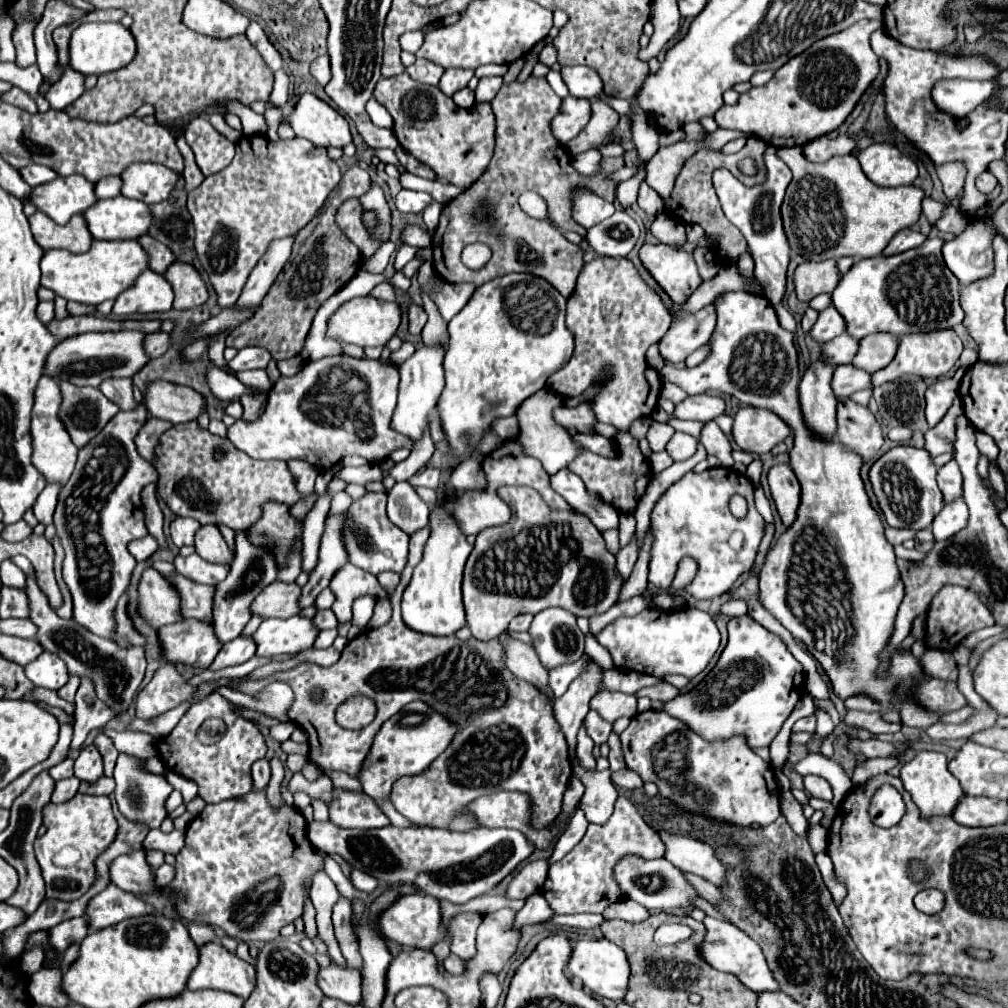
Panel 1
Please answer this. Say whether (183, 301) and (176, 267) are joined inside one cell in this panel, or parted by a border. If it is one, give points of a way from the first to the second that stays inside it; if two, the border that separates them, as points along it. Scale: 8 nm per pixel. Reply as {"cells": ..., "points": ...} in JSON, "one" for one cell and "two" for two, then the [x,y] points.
{"cells":"one","points":[[180,292]]}

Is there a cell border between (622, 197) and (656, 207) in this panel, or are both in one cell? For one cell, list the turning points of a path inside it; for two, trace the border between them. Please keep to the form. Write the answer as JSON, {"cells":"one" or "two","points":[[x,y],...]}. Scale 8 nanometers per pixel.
{"cells":"two","points":[[638,203],[638,191],[640,191],[640,183],[644,179],[646,179]]}

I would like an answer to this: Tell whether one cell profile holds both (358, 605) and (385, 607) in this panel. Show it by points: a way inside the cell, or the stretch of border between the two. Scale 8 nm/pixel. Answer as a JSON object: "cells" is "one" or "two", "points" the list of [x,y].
{"cells":"two","points":[[367,629],[369,620],[372,618],[374,612],[374,607],[376,607],[376,599]]}

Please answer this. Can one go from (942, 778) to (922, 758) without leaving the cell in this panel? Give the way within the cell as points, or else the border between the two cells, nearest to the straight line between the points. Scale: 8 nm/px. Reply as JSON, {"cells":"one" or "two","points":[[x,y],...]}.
{"cells":"one","points":[[936,778]]}

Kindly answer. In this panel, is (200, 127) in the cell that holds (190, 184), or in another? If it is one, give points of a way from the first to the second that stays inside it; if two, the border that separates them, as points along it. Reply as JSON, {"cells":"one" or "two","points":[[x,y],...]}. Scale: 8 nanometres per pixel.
{"cells":"two","points":[[184,137],[187,141],[187,144],[191,147],[191,150],[193,151],[197,166],[201,169],[201,172],[203,172],[203,174],[206,177]]}

